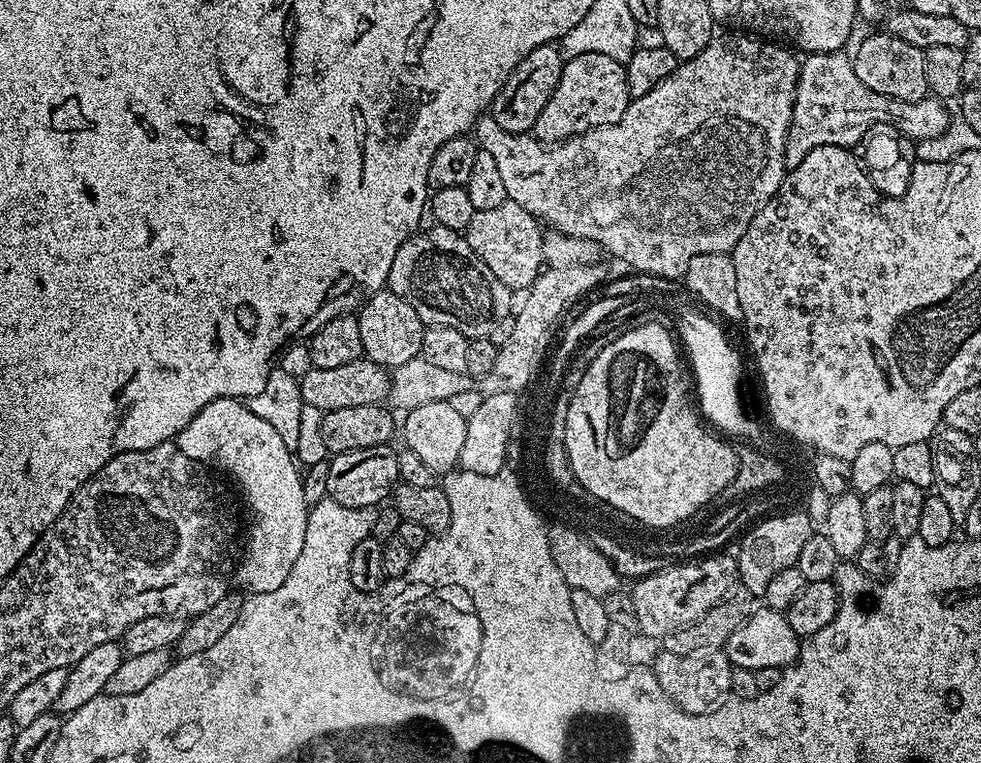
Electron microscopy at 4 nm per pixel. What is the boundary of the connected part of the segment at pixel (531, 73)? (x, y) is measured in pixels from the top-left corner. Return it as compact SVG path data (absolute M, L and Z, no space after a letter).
M555 43L530 50L493 98L490 114L494 122L507 132L531 133L534 122L538 122L538 114L542 114L542 106L550 102L550 94L554 94L554 86L558 86L558 78L562 78L565 59L563 51Z

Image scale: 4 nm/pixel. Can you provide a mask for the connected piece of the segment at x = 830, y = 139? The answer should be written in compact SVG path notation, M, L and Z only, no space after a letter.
M843 51L813 52L803 57L798 74L798 86L794 94L792 121L788 127L788 141L784 151L784 162L789 169L798 166L798 162L802 162L802 158L806 158L806 154L810 154L810 150L814 150L818 146L852 148L859 145L863 141L866 130L875 124L894 126L898 130L902 130L904 137L912 142L934 138L947 129L950 114L944 109L947 108L945 101L925 98L918 102L902 102L894 98L886 98L882 94L870 90L870 86L866 86L862 82L862 78L858 78L858 74L854 74L852 56Z

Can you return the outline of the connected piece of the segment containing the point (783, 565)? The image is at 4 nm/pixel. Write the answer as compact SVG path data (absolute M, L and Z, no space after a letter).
M807 511L784 512L781 516L774 515L765 515L759 521L761 524L753 523L738 540L740 552L735 553L738 580L746 590L750 590L753 598L764 597L766 586L770 586L770 578L774 578L774 574L796 567L798 554L802 554L802 545L814 531L812 519Z

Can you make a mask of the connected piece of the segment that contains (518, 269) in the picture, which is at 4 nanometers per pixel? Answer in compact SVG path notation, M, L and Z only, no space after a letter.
M507 200L502 206L494 206L494 210L476 212L470 218L470 226L466 230L466 239L470 250L490 266L494 278L502 282L502 286L513 290L527 290L541 274L545 267L544 237L540 232L541 221L530 215L518 202Z

